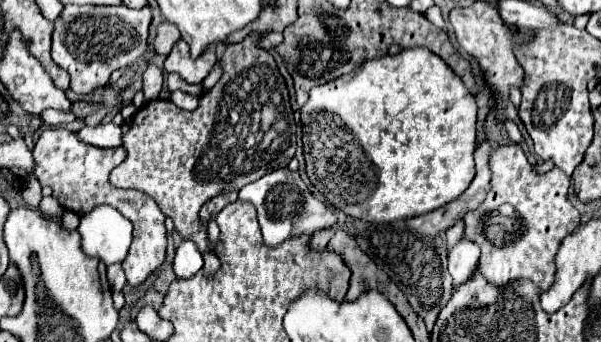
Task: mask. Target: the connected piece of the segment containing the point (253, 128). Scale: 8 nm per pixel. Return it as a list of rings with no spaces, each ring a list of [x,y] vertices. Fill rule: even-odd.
[[[253,33],[241,43],[227,47],[225,55],[221,57],[223,75],[207,93],[199,97],[199,107],[195,111],[187,113],[175,107],[171,101],[161,99],[145,103],[133,115],[129,131],[123,135],[123,147],[129,151],[129,155],[109,175],[109,183],[113,187],[135,189],[157,201],[163,215],[173,219],[175,231],[199,247],[205,259],[205,273],[213,273],[219,265],[219,259],[207,249],[207,229],[199,221],[199,209],[203,203],[221,193],[239,191],[243,185],[253,183],[275,169],[287,167],[295,157],[295,121],[289,107],[289,93],[271,53],[255,45],[259,37],[261,35]]]

